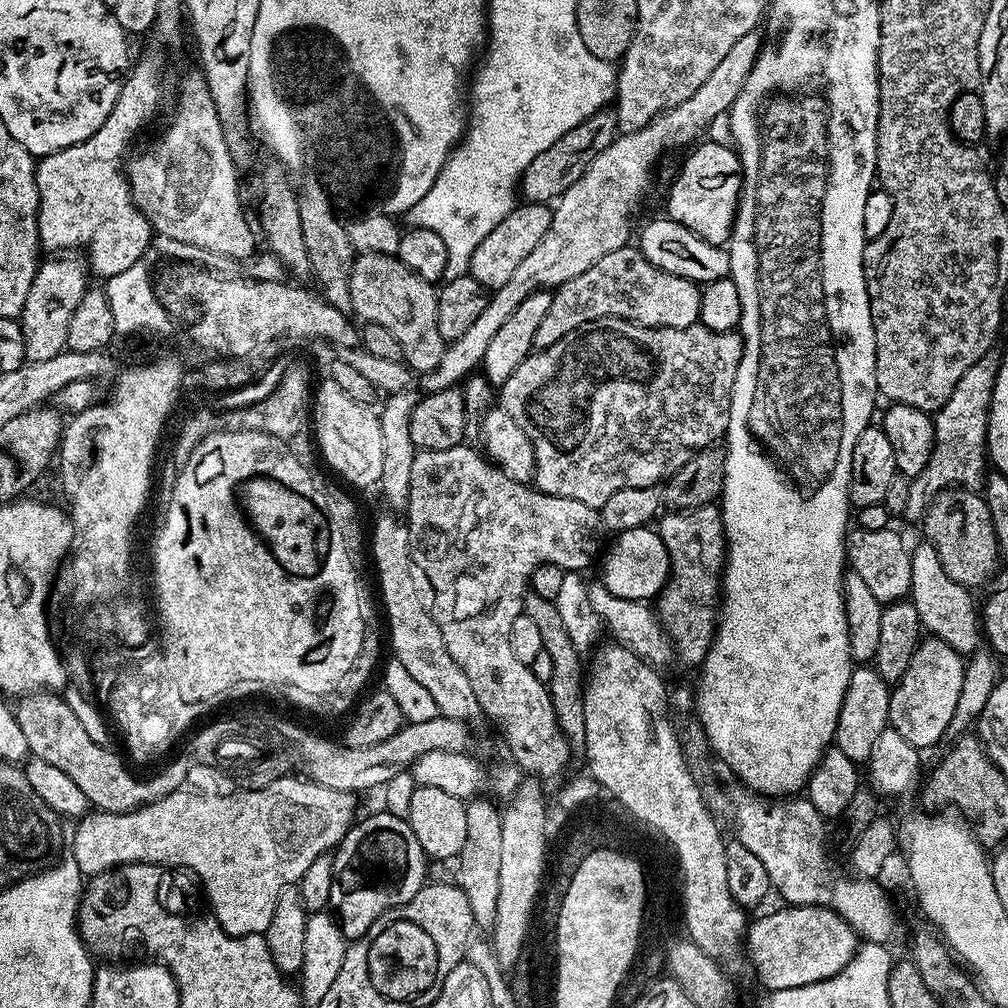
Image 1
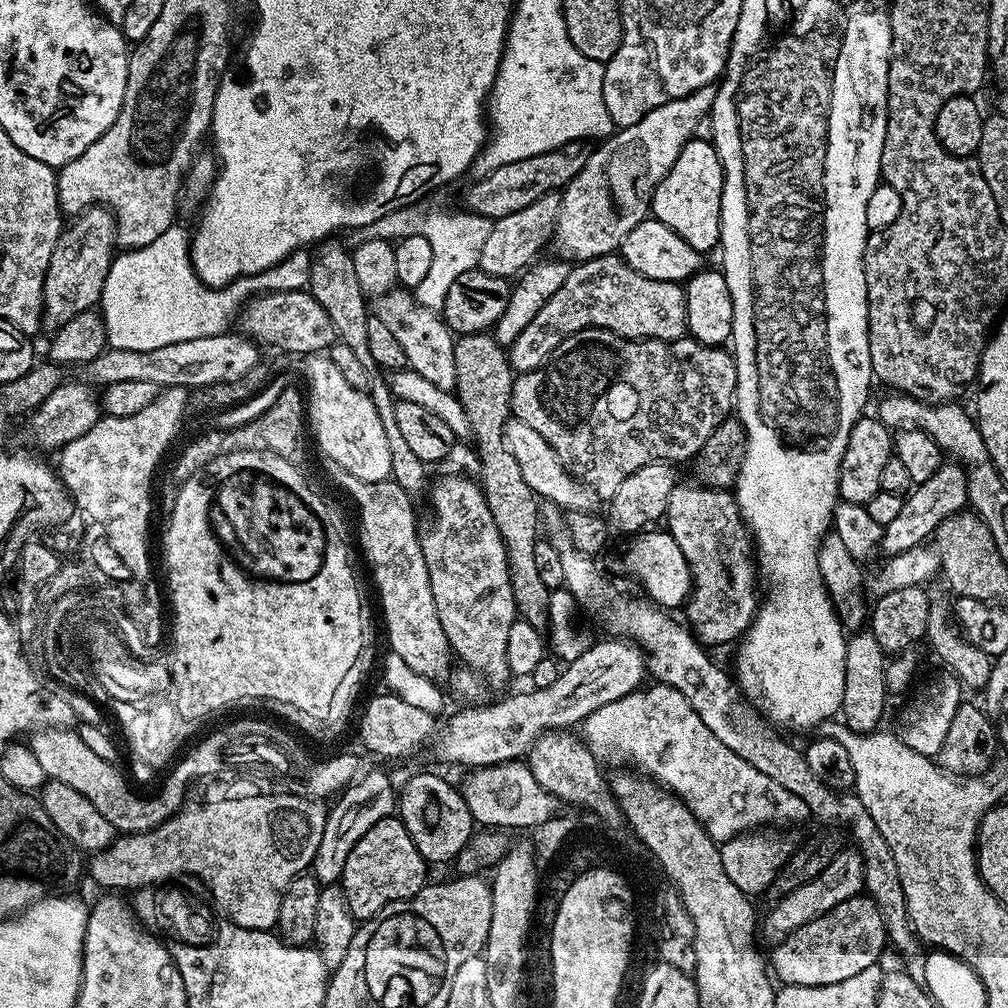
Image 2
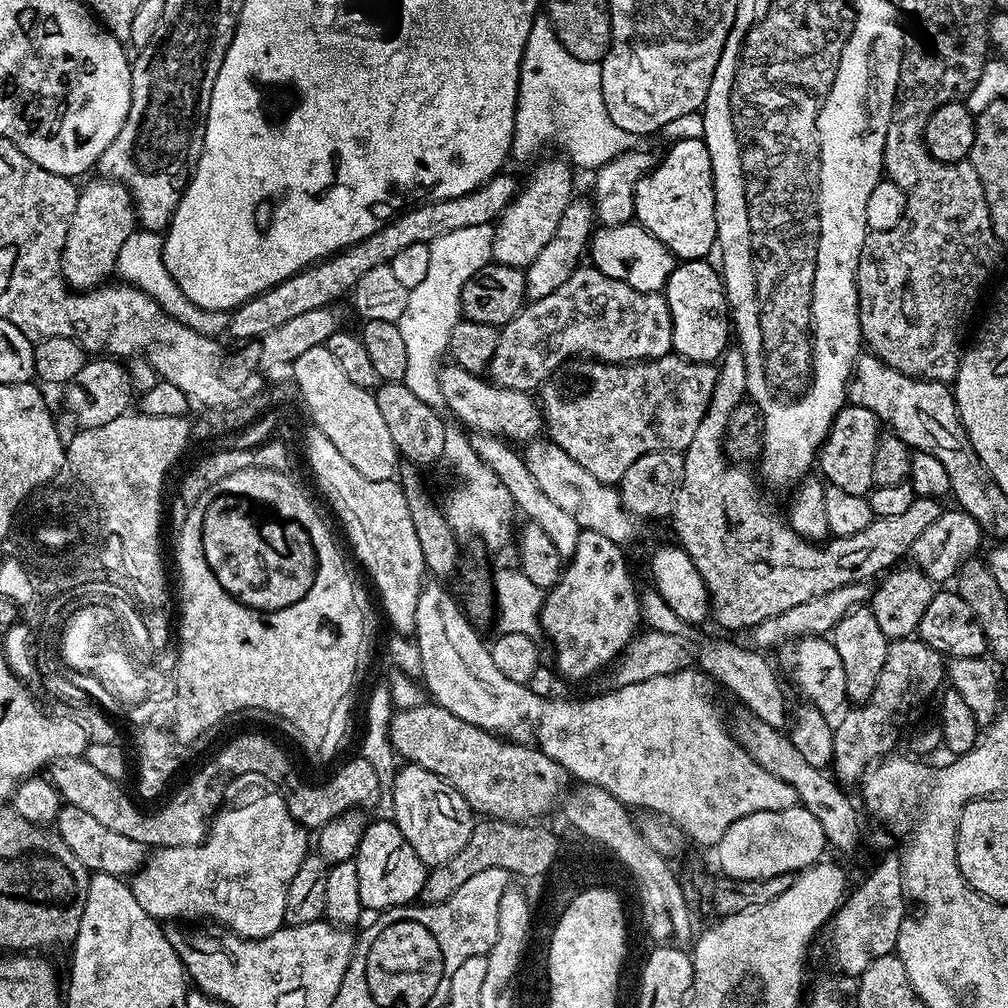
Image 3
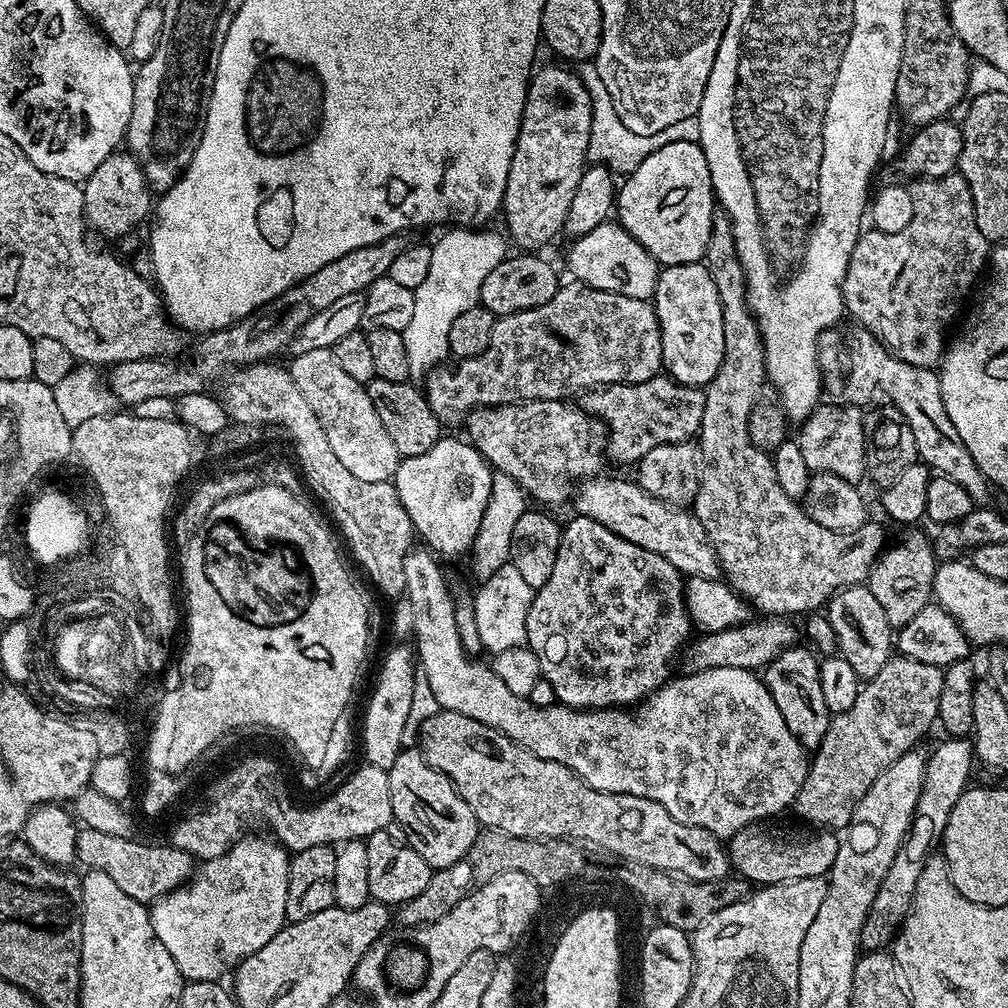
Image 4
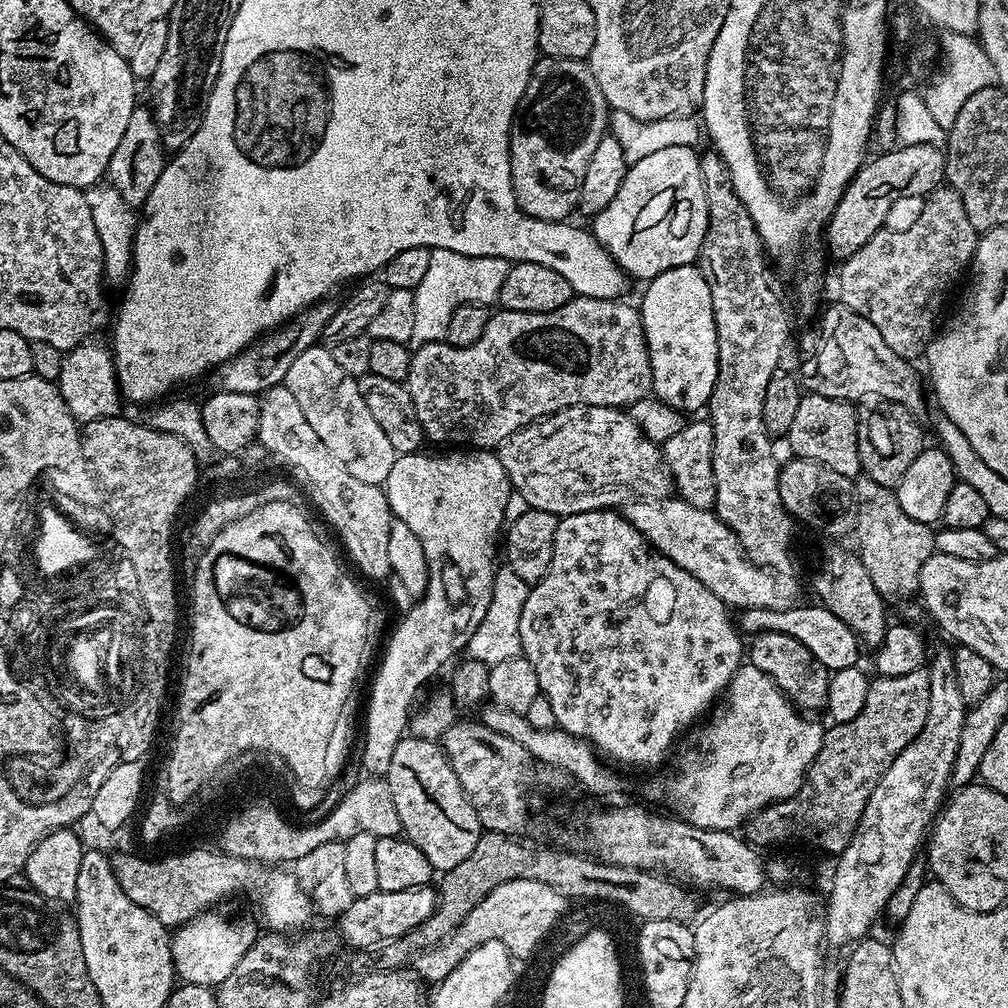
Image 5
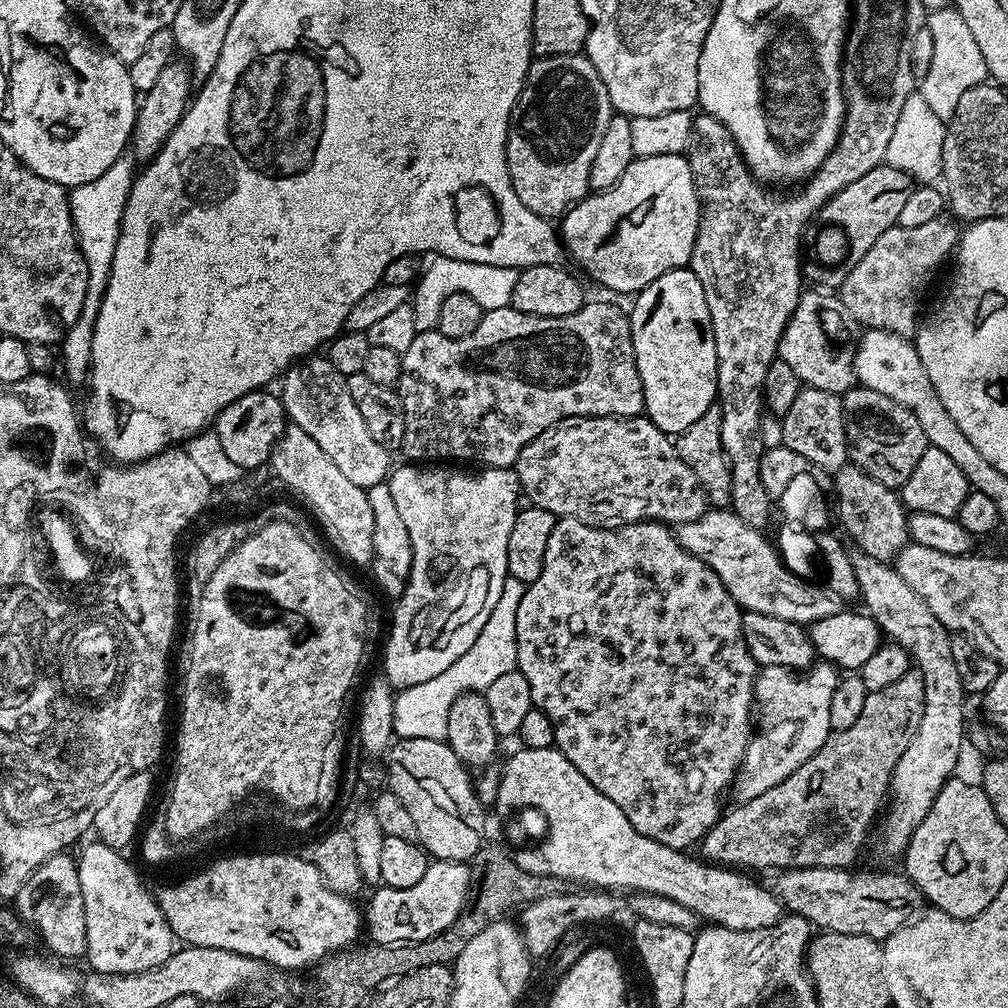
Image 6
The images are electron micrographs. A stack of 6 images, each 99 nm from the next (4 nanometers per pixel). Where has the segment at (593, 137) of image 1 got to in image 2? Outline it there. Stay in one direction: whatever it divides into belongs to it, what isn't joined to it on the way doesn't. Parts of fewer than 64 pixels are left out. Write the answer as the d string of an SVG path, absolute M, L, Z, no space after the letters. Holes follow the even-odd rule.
M573 140L562 148L552 152L543 152L530 158L522 158L518 162L510 162L506 166L498 166L498 170L481 176L468 188L464 200L469 209L479 217L487 217L495 222L516 211L526 209L532 202L537 202L548 192L563 189L565 185L582 170L590 153L584 140Z

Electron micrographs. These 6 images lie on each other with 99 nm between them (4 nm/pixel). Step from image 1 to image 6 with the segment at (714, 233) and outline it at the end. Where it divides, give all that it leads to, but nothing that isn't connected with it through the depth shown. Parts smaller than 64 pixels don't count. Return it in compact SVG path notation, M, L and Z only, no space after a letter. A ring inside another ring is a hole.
M684 154L638 156L612 188L593 191L573 204L558 224L563 247L612 292L642 291L654 278L692 263L700 225L700 199Z

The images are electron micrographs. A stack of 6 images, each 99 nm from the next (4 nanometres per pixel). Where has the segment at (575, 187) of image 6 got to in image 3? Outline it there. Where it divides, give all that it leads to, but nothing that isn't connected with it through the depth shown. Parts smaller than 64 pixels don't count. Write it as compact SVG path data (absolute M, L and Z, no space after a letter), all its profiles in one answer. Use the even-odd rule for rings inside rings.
M561 160L542 161L529 174L528 181L525 184L523 181L515 198L508 203L499 220L495 221L496 237L492 243L492 260L495 263L526 270L532 265L534 258L542 254L546 242L554 238L554 230L558 230L558 222L566 206L574 199L573 169L564 168L565 161Z

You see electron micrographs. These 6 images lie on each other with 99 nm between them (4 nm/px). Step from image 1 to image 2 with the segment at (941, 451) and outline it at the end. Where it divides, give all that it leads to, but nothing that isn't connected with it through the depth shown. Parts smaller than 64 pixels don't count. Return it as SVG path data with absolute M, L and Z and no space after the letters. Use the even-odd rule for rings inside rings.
M955 462L941 463L934 478L915 485L912 491L904 496L902 510L894 522L883 525L883 536L879 547L885 557L897 556L914 546L931 541L936 535L936 528L952 515L965 511L968 503L968 487L964 469Z

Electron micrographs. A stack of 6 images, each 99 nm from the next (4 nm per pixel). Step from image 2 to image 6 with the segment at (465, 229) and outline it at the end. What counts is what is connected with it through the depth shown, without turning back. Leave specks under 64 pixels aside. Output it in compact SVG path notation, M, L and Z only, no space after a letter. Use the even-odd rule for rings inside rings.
M436 256L421 271L410 296L414 312L414 324L417 332L433 331L438 322L438 314L442 311L442 302L450 298L450 294L470 294L478 306L486 310L498 310L509 307L514 294L514 282L518 282L518 271L506 266L486 266L478 262L462 262L454 258Z

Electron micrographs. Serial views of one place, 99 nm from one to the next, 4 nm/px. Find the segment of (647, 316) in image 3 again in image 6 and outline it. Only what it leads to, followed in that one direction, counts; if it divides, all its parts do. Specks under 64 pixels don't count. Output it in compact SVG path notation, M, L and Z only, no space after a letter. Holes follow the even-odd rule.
M604 300L585 302L574 314L565 316L535 316L522 314L511 306L498 310L487 310L482 322L474 329L474 334L466 334L466 338L446 338L446 334L435 330L417 332L410 348L402 354L402 378L398 385L402 410L406 414L406 434L402 445L403 459L408 462L464 462L469 460L472 466L486 468L512 468L518 454L538 434L547 428L553 428L559 420L571 416L614 416L627 418L639 416L644 412L644 395L642 394L642 378L638 378L638 366L634 358L634 342L630 334L630 316L616 304L607 304Z

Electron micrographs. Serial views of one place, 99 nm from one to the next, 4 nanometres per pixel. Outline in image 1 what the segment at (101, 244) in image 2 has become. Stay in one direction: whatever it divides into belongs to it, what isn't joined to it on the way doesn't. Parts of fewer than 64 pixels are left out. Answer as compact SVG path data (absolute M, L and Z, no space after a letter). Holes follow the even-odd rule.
M56 254L47 260L47 258L39 261L36 269L36 277L30 286L30 294L26 294L26 306L22 306L18 317L20 329L22 330L22 338L24 339L24 358L25 361L43 362L48 358L54 358L59 352L67 349L67 334L69 333L70 318L74 315L74 310L82 301L83 294L90 288L89 279L90 272L86 267L85 261L80 260L76 254Z

